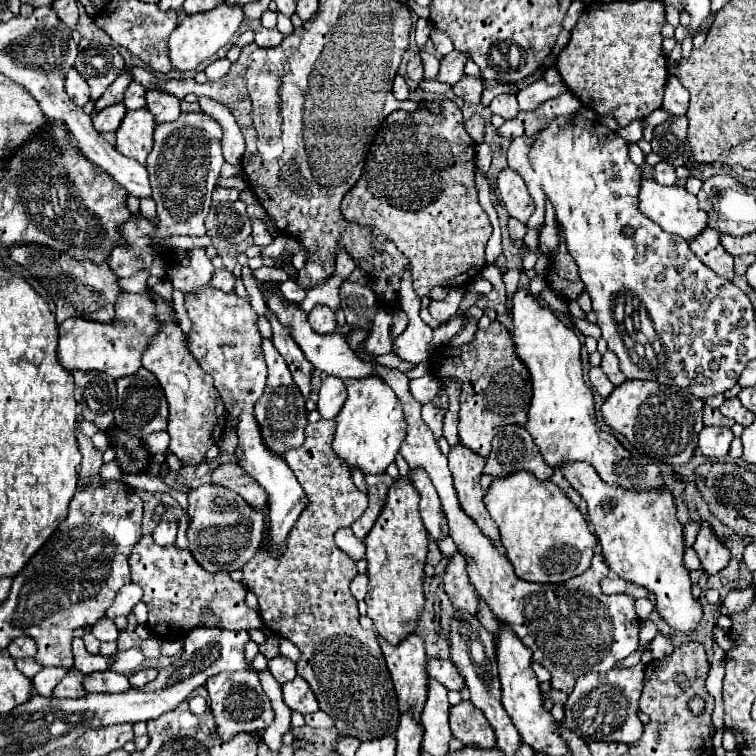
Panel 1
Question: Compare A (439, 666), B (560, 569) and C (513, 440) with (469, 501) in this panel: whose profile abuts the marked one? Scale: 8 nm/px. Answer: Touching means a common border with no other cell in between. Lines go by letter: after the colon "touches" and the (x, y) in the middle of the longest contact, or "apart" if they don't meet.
A: apart
B: touches (490, 516)
C: touches (484, 465)

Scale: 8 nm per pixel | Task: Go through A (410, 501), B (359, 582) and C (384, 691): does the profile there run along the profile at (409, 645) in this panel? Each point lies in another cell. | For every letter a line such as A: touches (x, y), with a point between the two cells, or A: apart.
A: touches (398, 642)
B: apart
C: touches (389, 673)

